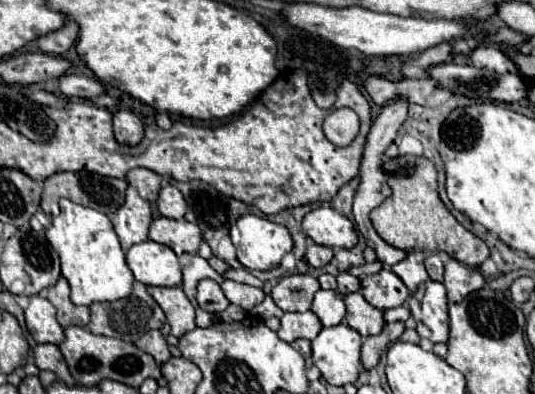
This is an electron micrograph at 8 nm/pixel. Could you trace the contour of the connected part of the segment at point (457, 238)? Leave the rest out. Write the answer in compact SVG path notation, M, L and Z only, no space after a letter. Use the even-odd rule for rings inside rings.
M396 157L396 159L386 159L384 169L388 173L388 185L392 187L392 195L388 199L384 199L372 213L372 225L376 229L376 233L392 247L396 249L420 249L424 253L448 253L450 257L454 257L456 261L468 265L468 267L478 267L486 257L488 257L488 247L482 239L478 239L474 233L470 233L468 229L464 229L454 217L452 213L444 207L444 203L438 197L438 185L436 185L436 169L434 163L426 157Z

